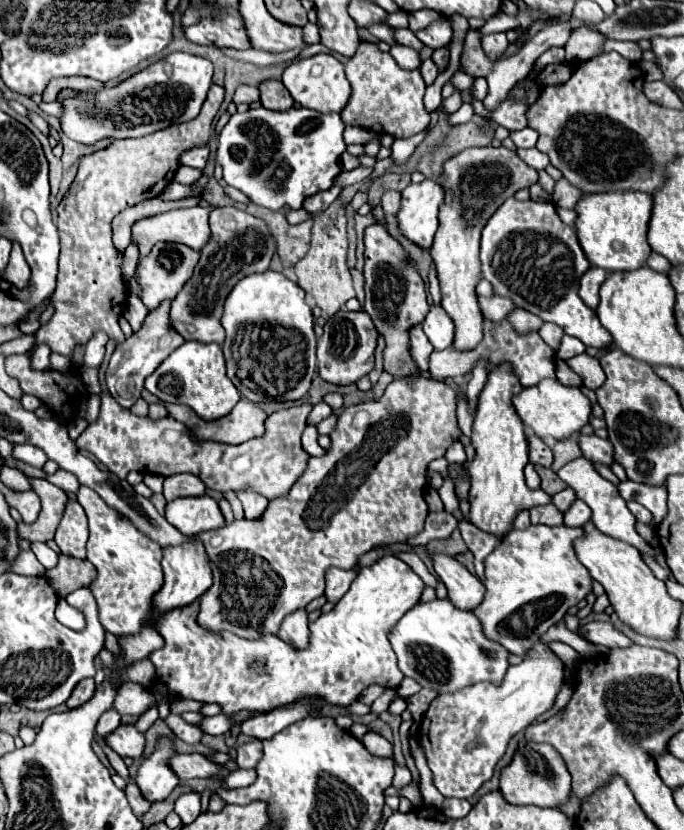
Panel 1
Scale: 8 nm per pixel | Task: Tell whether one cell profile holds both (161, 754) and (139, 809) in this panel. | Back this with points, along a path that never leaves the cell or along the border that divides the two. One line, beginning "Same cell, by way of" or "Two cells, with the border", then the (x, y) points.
Two cells, with the border (133, 781), (136, 782), (138, 789), (141, 791), (142, 797), (151, 804)

